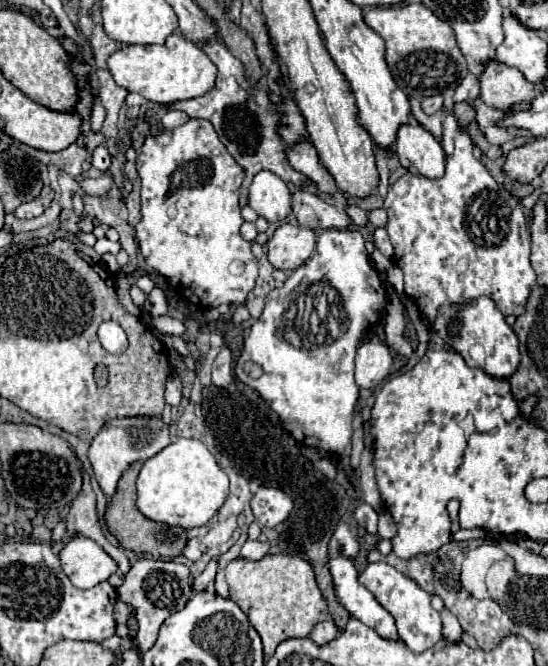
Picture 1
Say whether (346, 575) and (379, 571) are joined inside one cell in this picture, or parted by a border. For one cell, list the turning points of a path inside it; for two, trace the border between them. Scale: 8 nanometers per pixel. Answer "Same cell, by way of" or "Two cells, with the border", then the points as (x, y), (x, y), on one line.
Two cells, with the border (359, 573), (359, 581), (374, 595), (374, 598), (376, 598), (376, 600), (378, 600), (378, 602), (394, 617), (399, 639)

